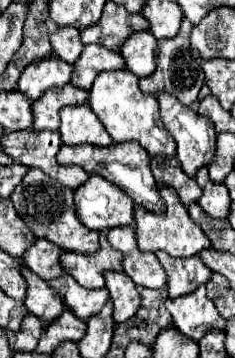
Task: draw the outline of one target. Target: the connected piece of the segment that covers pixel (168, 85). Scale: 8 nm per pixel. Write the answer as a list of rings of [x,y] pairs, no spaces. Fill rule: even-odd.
[[[183,19],[183,25],[181,25],[181,31],[179,31],[177,37],[167,39],[167,41],[159,41],[159,57],[157,57],[155,73],[149,75],[149,77],[143,77],[139,81],[139,87],[143,89],[143,93],[157,95],[161,91],[167,91],[167,93],[175,95],[183,105],[191,105],[191,103],[197,101],[199,89],[205,81],[205,75],[203,75],[203,69],[201,69],[203,59],[199,57],[199,51],[189,47],[191,29],[193,29],[193,25],[187,19]]]

